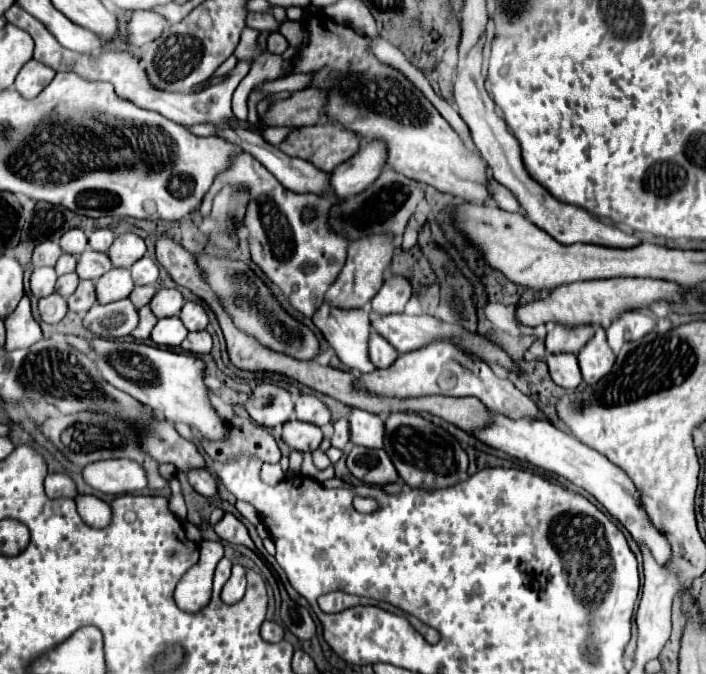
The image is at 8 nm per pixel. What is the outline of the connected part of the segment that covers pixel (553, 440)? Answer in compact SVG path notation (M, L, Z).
M492 411L492 423L488 427L476 431L474 435L480 441L484 441L486 445L508 453L510 457L516 457L520 461L528 461L528 463L532 463L532 465L536 465L540 469L552 471L552 473L568 479L576 487L582 487L592 497L596 497L596 501L602 503L604 509L628 529L632 539L638 545L644 545L660 565L668 565L670 563L672 547L670 547L666 535L660 533L660 529L656 529L652 525L652 521L648 521L644 505L640 503L640 495L634 489L634 483L628 479L628 475L620 467L610 463L596 449L580 443L576 437L556 429L548 421L534 419L534 417L524 417L524 419L512 421L512 419L500 415L500 413L494 413L494 411Z

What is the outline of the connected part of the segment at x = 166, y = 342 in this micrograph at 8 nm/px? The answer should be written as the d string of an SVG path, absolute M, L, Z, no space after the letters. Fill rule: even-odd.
M166 317L166 319L158 319L156 327L152 329L150 339L156 345L178 347L186 339L186 335L188 335L188 331L186 331L184 323L178 317Z

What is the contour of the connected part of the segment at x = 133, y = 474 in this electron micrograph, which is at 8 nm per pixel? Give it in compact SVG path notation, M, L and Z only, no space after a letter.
M104 459L82 469L82 479L96 491L110 495L136 493L146 489L144 469L130 459Z

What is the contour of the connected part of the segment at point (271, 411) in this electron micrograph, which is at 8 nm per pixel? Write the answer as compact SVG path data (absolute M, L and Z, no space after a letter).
M260 383L256 385L252 397L246 403L248 415L256 425L262 427L280 427L294 417L294 403L286 389Z

